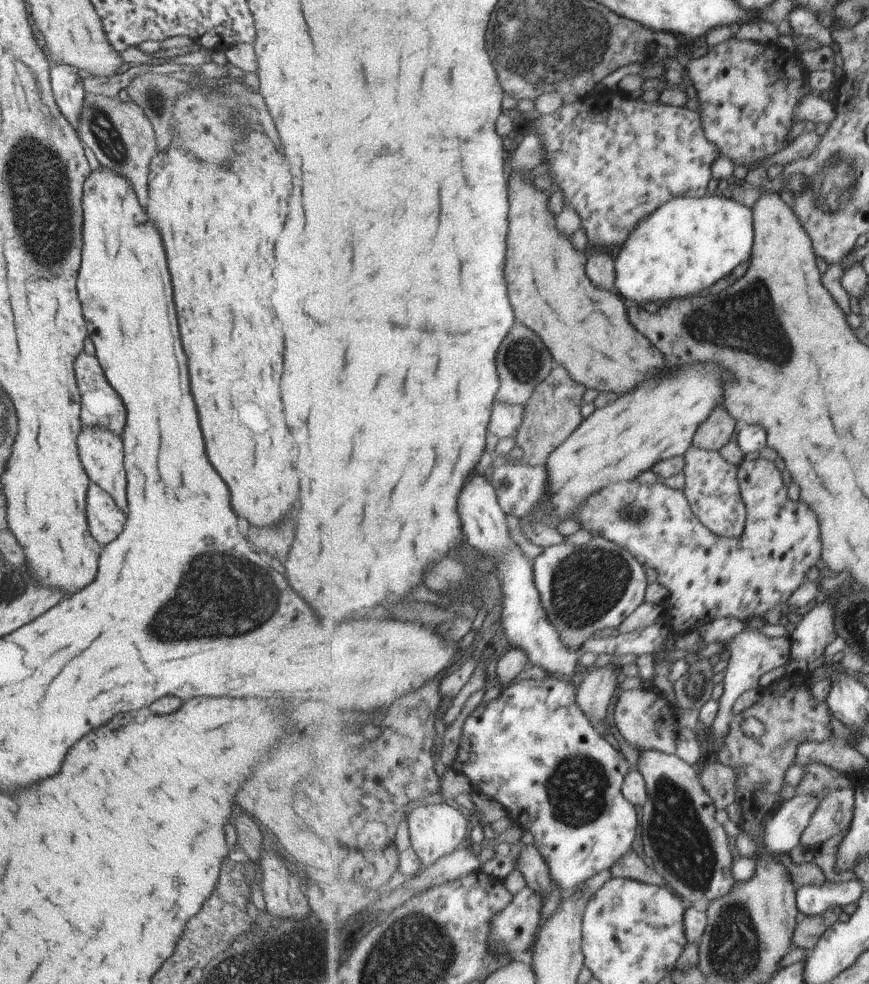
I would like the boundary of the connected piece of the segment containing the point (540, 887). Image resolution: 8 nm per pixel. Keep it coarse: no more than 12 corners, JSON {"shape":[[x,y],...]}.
{"shape":[[535,844],[522,846],[516,865],[529,888],[546,900],[543,924],[566,893],[552,880],[547,861]]}

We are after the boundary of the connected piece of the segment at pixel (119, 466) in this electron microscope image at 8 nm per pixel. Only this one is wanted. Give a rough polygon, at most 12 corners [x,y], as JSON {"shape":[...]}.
{"shape":[[81,428],[76,451],[91,483],[127,512],[122,438]]}

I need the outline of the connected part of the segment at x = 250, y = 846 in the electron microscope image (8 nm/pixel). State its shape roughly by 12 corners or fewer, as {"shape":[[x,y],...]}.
{"shape":[[236,812],[231,825],[250,862],[261,859],[262,833],[247,815]]}

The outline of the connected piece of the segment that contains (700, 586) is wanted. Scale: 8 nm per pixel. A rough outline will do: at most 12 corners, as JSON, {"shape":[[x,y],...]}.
{"shape":[[743,460],[739,538],[635,479],[573,518],[655,569],[696,626],[761,617],[822,558],[818,516]]}

